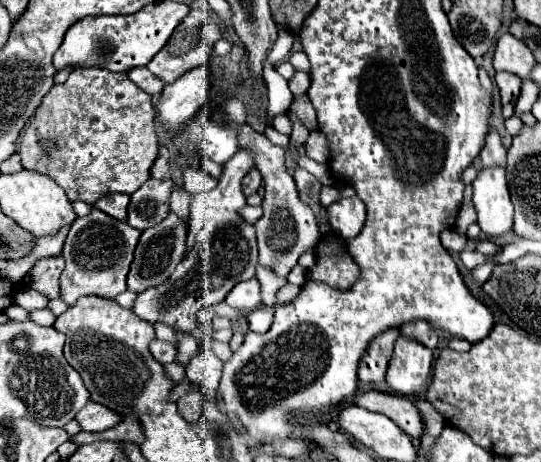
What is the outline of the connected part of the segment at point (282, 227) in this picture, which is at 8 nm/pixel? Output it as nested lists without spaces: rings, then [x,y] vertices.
[[[231,123],[235,131],[239,131],[239,147],[251,147],[255,151],[255,165],[263,175],[265,183],[265,195],[263,195],[263,215],[261,219],[255,221],[257,229],[257,243],[259,243],[259,263],[263,267],[273,269],[277,275],[287,277],[287,273],[297,265],[297,259],[311,247],[311,243],[317,243],[321,239],[321,231],[317,225],[317,219],[313,211],[301,203],[295,181],[287,171],[285,165],[285,149],[273,145],[267,137],[251,129],[249,125],[239,125]]]

